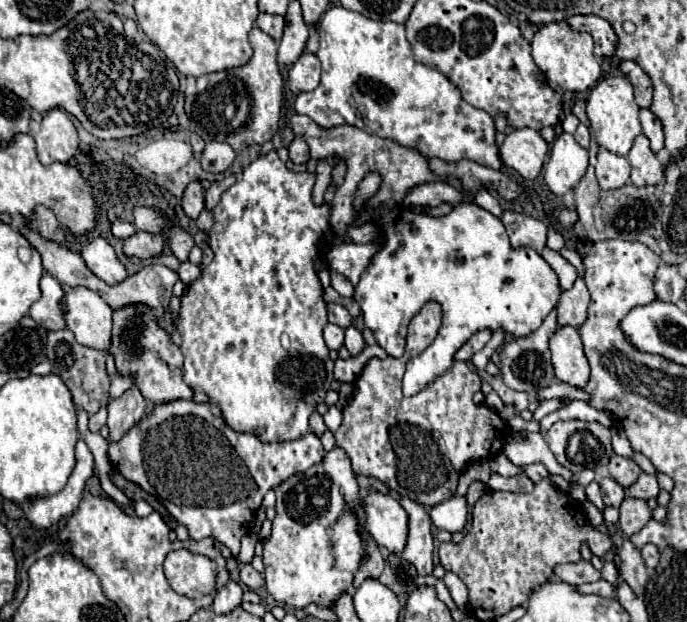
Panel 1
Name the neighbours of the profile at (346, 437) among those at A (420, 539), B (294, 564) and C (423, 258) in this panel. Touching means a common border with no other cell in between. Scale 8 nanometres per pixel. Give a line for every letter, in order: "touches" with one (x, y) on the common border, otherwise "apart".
A: touches (413, 500)
B: touches (348, 458)
C: touches (421, 389)

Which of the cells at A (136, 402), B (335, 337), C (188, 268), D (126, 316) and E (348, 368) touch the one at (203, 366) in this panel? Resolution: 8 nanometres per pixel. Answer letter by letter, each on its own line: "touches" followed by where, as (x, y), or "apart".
A: apart
B: touches (324, 338)
C: touches (196, 279)
D: touches (182, 370)
E: touches (332, 371)

